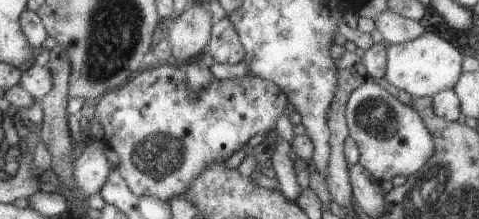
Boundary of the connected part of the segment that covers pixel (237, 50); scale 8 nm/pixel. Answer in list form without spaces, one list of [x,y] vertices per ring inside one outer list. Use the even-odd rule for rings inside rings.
[[[226,16],[211,26],[205,52],[211,56],[214,63],[232,65],[244,60],[240,38]]]

